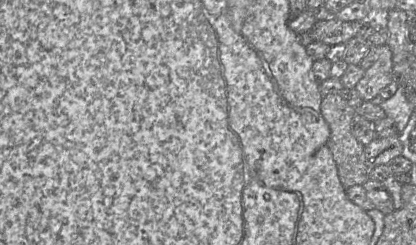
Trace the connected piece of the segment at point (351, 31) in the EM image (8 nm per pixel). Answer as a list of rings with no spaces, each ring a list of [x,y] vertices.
[[[335,16],[325,20],[316,21],[309,32],[312,41],[320,41],[328,46],[347,43],[350,39],[357,36],[360,29],[360,22],[343,21]]]

